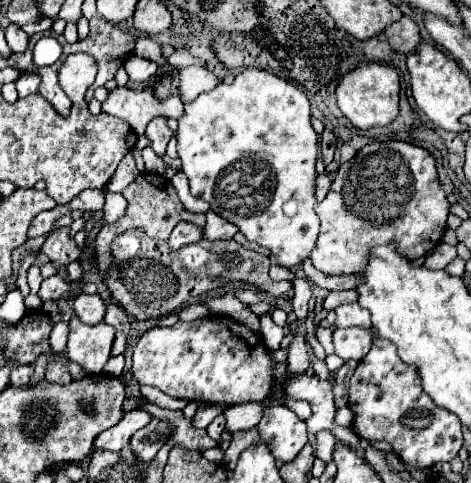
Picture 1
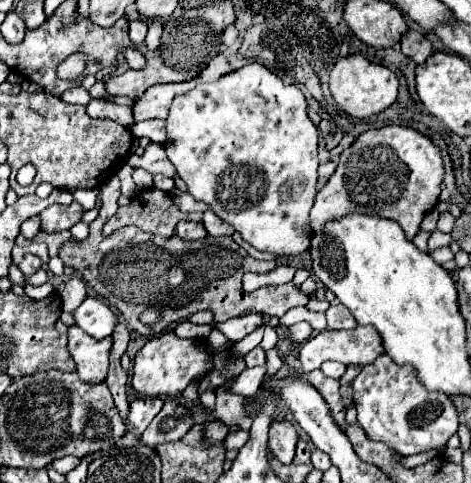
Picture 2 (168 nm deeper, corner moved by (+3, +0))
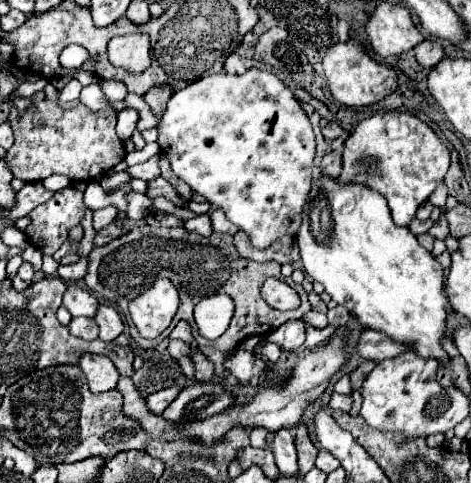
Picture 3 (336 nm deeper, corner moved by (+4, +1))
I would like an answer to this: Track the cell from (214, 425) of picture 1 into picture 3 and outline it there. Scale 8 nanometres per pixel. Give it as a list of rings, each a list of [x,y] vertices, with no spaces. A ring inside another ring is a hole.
[[[190,352],[190,357],[195,364],[195,378],[197,381],[206,383],[211,381],[214,375],[214,366],[202,352]]]

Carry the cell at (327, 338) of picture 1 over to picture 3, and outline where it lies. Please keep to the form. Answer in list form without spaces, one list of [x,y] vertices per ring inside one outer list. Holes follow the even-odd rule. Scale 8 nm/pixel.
[[[292,319],[288,323],[284,323],[284,327],[278,327],[276,331],[260,337],[260,341],[272,341],[272,343],[278,343],[280,347],[284,347],[286,351],[296,351],[304,343],[304,333],[306,333],[304,321]]]

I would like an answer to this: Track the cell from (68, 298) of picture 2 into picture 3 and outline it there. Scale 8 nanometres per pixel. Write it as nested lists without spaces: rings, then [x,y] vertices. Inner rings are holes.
[[[70,283],[66,293],[64,293],[64,303],[62,303],[72,317],[84,315],[84,317],[94,317],[98,307],[98,299],[82,285],[82,283]]]

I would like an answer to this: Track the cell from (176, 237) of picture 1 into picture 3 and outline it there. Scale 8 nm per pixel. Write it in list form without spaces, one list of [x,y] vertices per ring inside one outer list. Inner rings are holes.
[[[198,215],[198,217],[192,217],[188,221],[184,221],[184,229],[186,231],[192,231],[192,233],[198,233],[202,237],[208,237],[212,233],[212,223],[210,223],[210,215]]]

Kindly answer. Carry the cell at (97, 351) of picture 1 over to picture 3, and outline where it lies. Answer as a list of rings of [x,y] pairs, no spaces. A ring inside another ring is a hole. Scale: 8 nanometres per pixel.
[[[84,353],[80,357],[78,365],[80,365],[84,377],[88,379],[88,385],[90,385],[92,393],[110,391],[110,389],[116,387],[116,383],[118,383],[118,371],[116,371],[116,365],[108,357]]]

